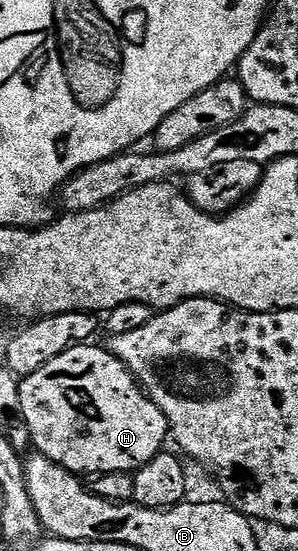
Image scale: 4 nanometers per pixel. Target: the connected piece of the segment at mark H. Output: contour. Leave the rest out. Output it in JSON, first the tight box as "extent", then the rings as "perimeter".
{"extent":[20,345,170,477],"perimeter":[[[82,345],[59,353],[55,361],[47,361],[31,377],[20,380],[23,417],[31,429],[33,447],[78,477],[96,477],[107,473],[136,473],[147,461],[160,455],[170,438],[167,417],[145,394],[140,383],[104,346]]]}

